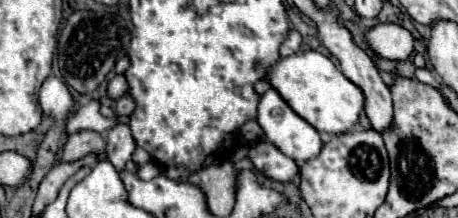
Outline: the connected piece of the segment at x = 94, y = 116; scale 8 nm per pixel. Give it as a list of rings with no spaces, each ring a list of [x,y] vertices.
[[[92,100],[86,106],[82,106],[72,118],[68,118],[66,122],[66,130],[78,132],[78,130],[96,130],[100,134],[106,134],[110,128],[114,128],[118,122],[128,124],[130,120],[126,116],[112,116],[112,118],[104,118],[100,114],[100,100]]]

